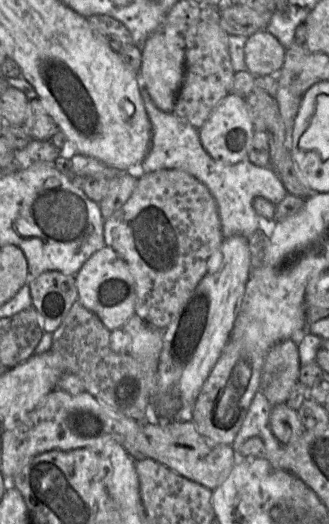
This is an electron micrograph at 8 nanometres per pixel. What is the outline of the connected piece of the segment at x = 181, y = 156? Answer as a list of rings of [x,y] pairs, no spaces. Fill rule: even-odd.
[[[138,74],[138,85],[152,126],[152,137],[146,157],[138,167],[130,168],[126,172],[137,178],[161,169],[177,169],[189,173],[202,182],[213,195],[224,239],[235,235],[249,238],[259,228],[258,214],[253,207],[253,200],[256,197],[263,197],[278,205],[288,194],[276,171],[271,167],[258,167],[248,159],[236,164],[214,160],[202,146],[198,129],[181,121],[173,112],[163,112],[156,107],[140,74]]]

